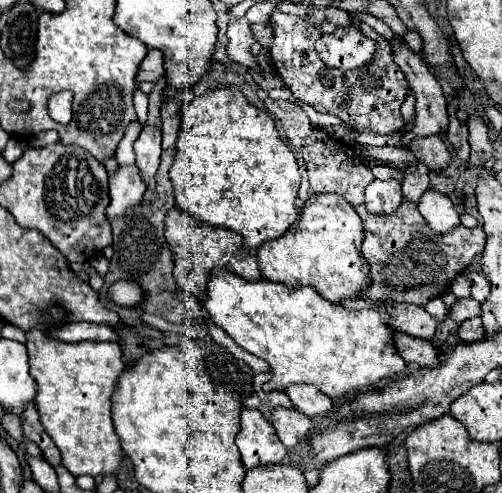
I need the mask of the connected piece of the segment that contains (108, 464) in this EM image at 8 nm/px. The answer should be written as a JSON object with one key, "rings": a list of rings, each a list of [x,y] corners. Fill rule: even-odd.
{"rings":[[[50,324],[26,332],[30,372],[38,384],[36,408],[48,436],[62,452],[62,466],[72,476],[116,476],[122,468],[122,440],[112,422],[112,394],[126,364],[114,342],[58,342],[46,336]]]}

